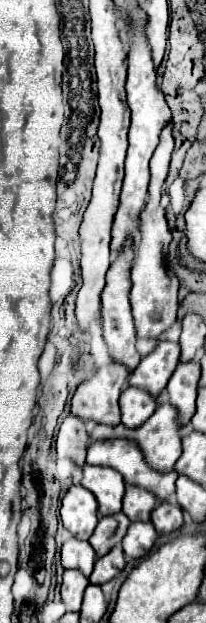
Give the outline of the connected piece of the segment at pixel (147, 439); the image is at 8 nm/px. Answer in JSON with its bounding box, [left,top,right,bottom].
[92,404,182,474]

